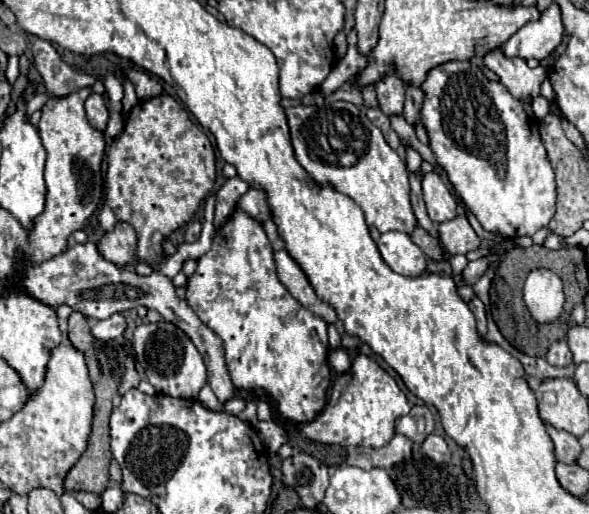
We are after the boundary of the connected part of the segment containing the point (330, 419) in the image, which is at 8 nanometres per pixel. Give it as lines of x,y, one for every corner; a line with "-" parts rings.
358,356
352,362
352,368
334,382
324,410
312,422
304,424
303,432
306,438
322,444
382,448
394,436
396,418
406,416
408,412
410,404
396,380
368,356

